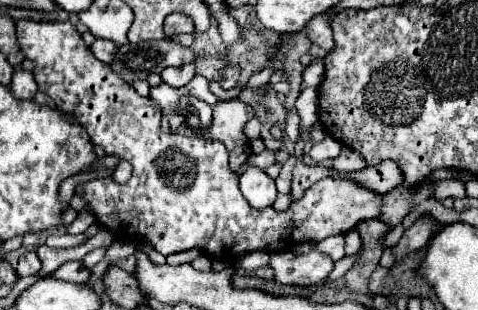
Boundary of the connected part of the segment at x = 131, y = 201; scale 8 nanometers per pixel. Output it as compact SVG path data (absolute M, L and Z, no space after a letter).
M18 21L16 37L26 59L36 63L32 73L38 89L52 97L62 113L72 113L72 117L76 117L76 121L88 131L92 143L100 145L106 155L116 155L132 163L134 177L126 185L118 185L110 177L76 185L76 195L86 201L86 209L98 219L98 225L102 229L108 229L112 235L116 233L124 241L128 239L132 243L138 243L136 239L146 239L162 255L198 247L204 255L210 255L214 259L236 261L246 253L278 249L292 251L302 243L322 241L330 235L346 233L356 223L372 219L378 213L380 195L346 179L322 179L314 183L286 211L276 211L274 207L254 209L238 189L238 175L226 163L226 147L220 145L220 141L164 133L160 127L160 107L156 107L150 97L138 95L132 85L116 77L116 73L112 73L106 63L98 61L70 23Z

